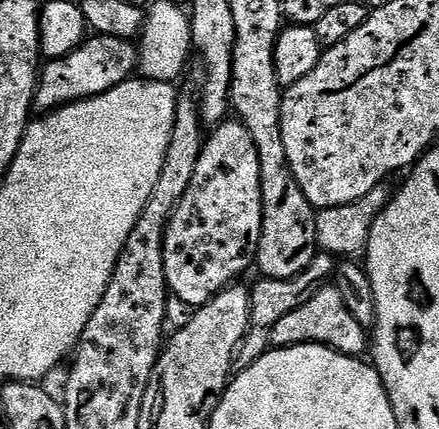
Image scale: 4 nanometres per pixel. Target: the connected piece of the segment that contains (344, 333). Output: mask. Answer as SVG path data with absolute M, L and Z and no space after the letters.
M327 286L312 294L304 306L297 310L292 310L292 314L287 314L276 322L276 327L272 330L271 345L274 348L291 348L301 344L322 344L325 348L334 348L345 356L363 355L362 351L368 348L368 332L352 318L352 310L344 304L344 298L340 290L333 286Z

